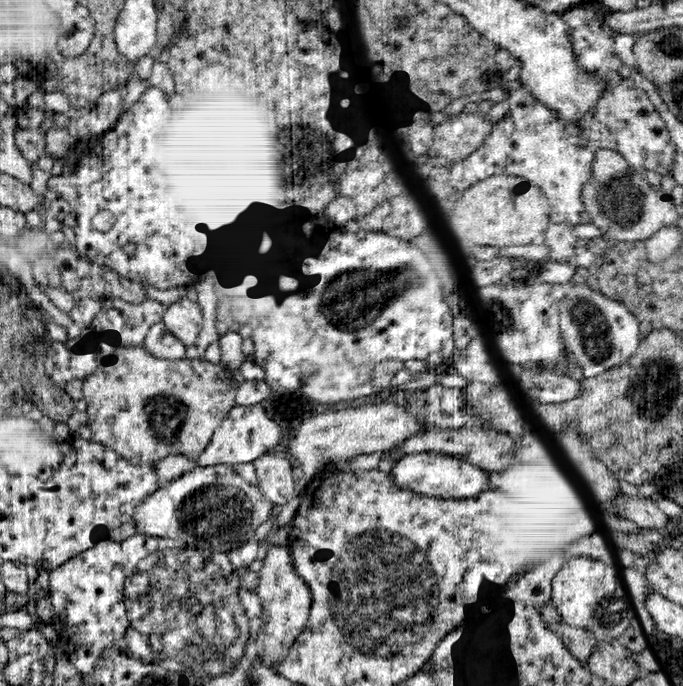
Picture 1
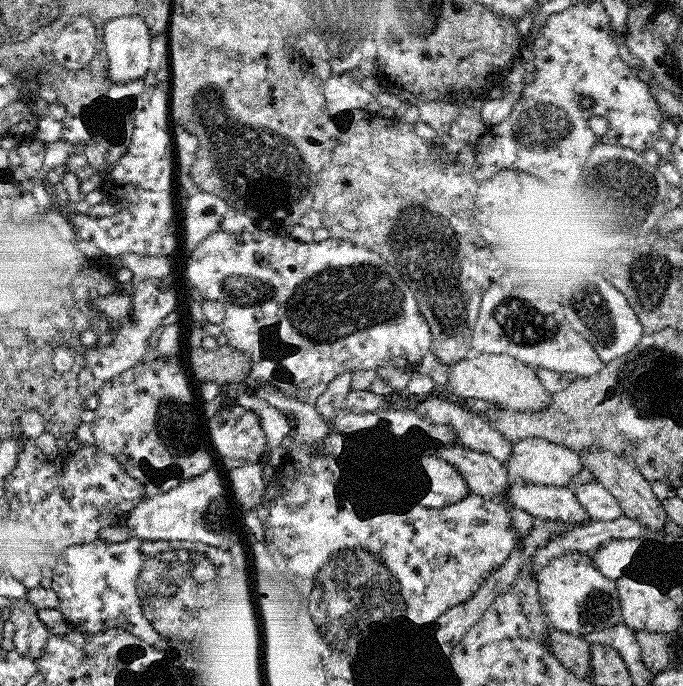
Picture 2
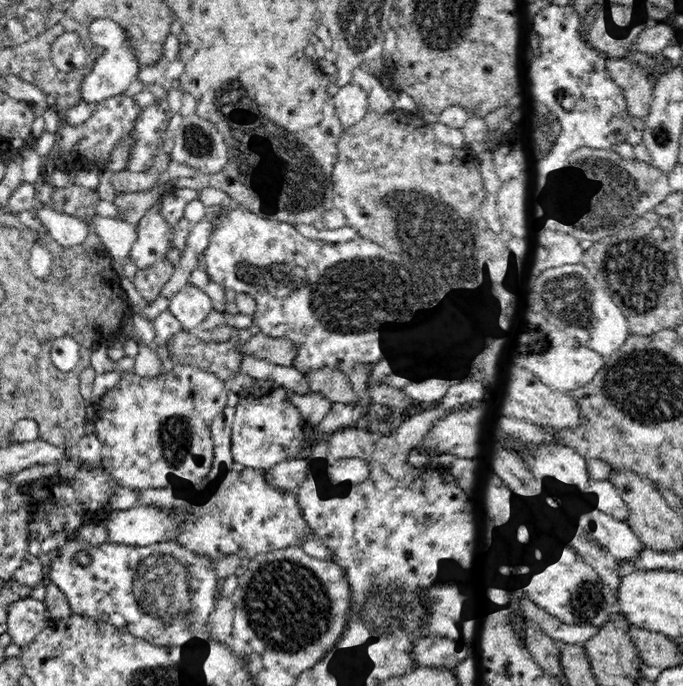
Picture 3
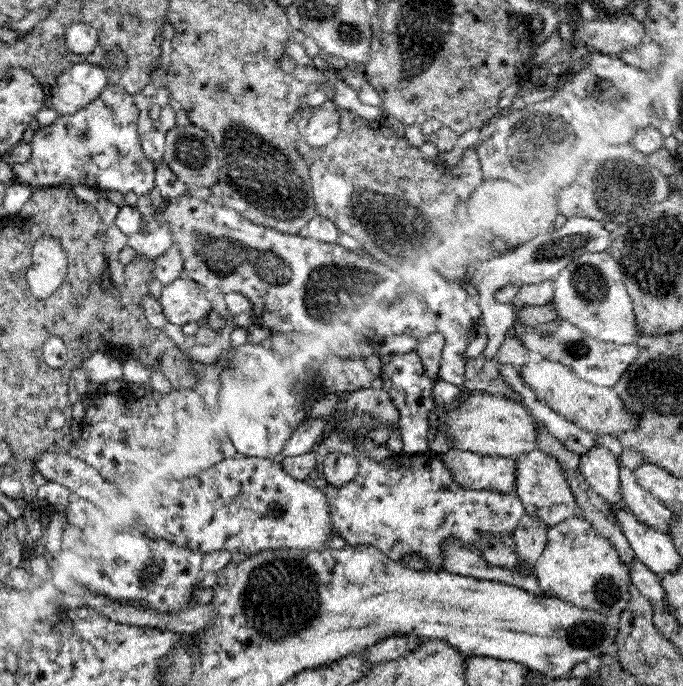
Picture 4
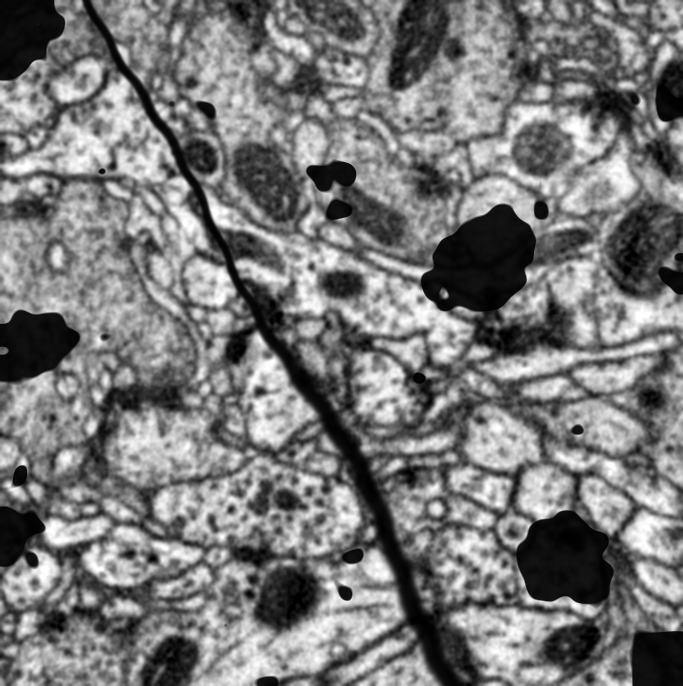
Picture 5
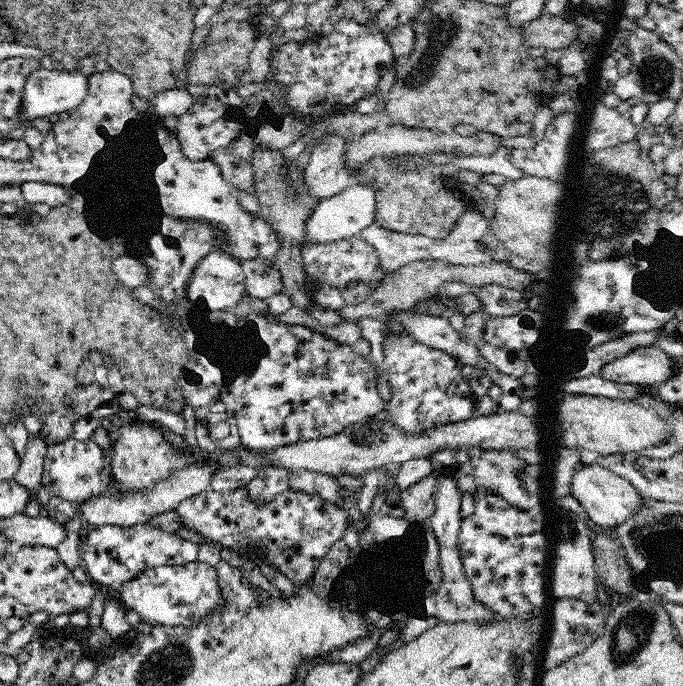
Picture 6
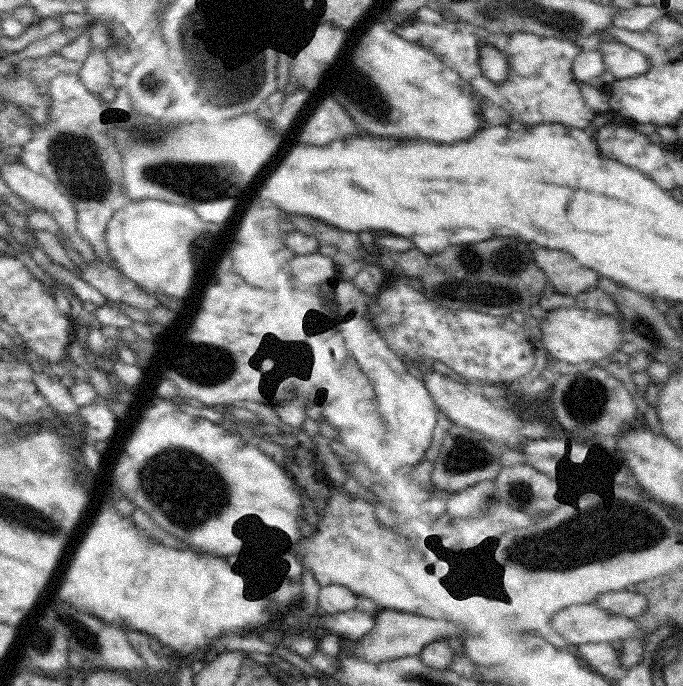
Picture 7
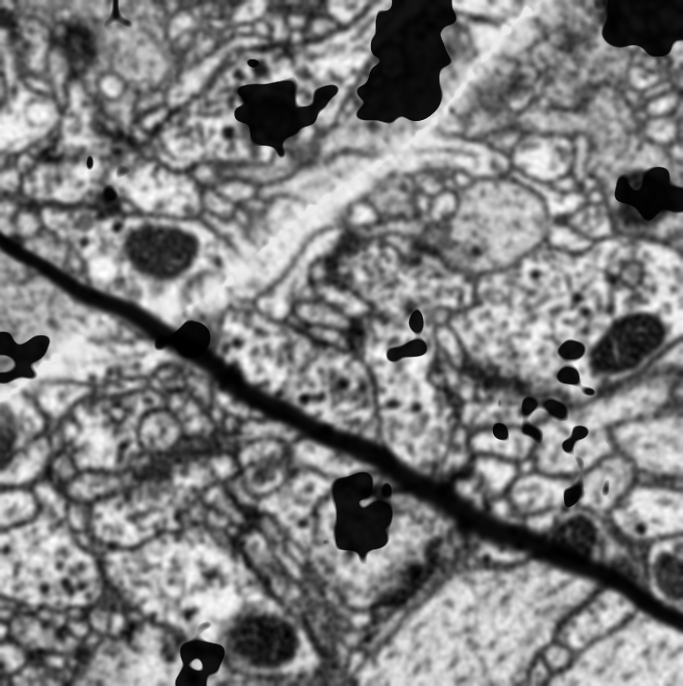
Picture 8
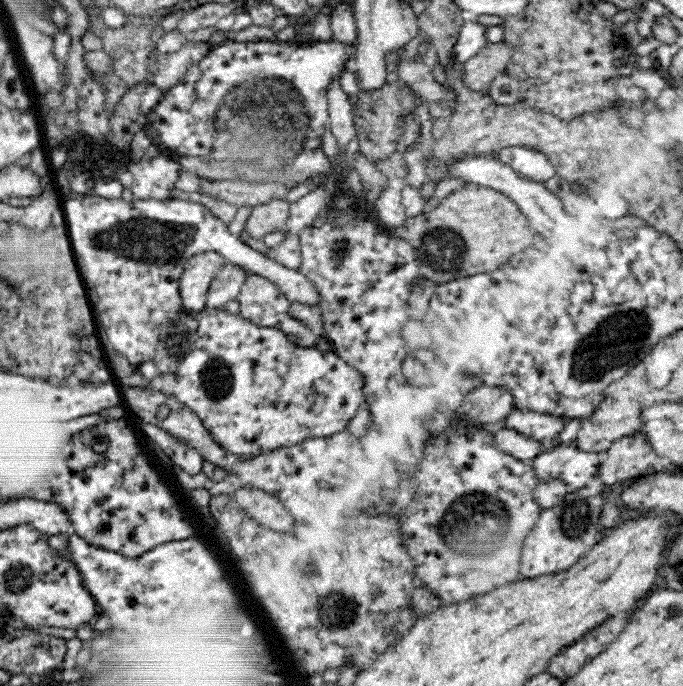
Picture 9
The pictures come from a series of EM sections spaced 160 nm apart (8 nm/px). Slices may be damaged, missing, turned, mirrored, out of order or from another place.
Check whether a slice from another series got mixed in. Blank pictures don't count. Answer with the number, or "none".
7

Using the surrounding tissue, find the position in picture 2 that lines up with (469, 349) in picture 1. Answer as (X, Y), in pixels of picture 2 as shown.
(438, 361)

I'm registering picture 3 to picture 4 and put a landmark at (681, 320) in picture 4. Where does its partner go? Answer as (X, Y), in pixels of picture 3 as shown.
(663, 326)

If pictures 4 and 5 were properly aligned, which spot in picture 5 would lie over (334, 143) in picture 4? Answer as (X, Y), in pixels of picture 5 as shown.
(332, 142)

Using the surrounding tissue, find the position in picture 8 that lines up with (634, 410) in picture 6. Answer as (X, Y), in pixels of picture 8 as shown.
(665, 424)

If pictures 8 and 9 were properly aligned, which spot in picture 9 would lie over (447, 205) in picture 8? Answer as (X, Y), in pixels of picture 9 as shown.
(431, 212)

